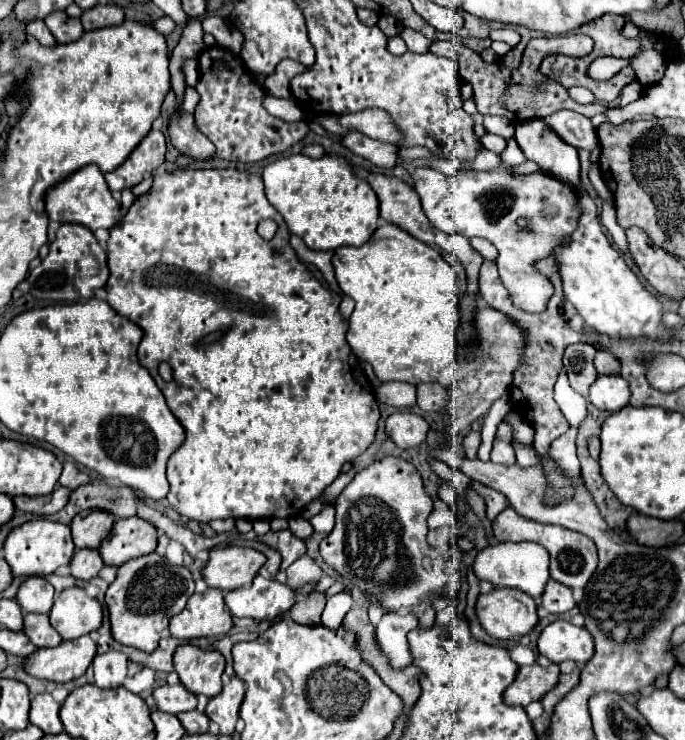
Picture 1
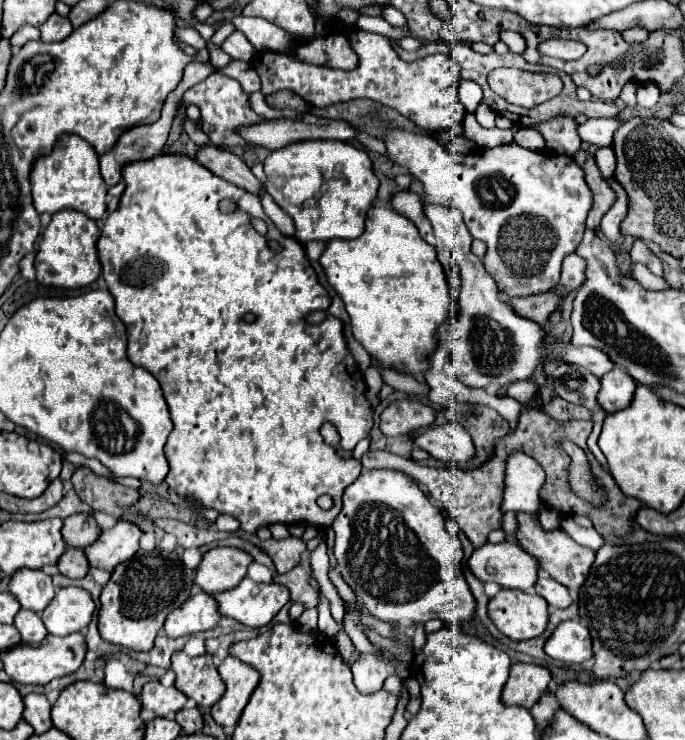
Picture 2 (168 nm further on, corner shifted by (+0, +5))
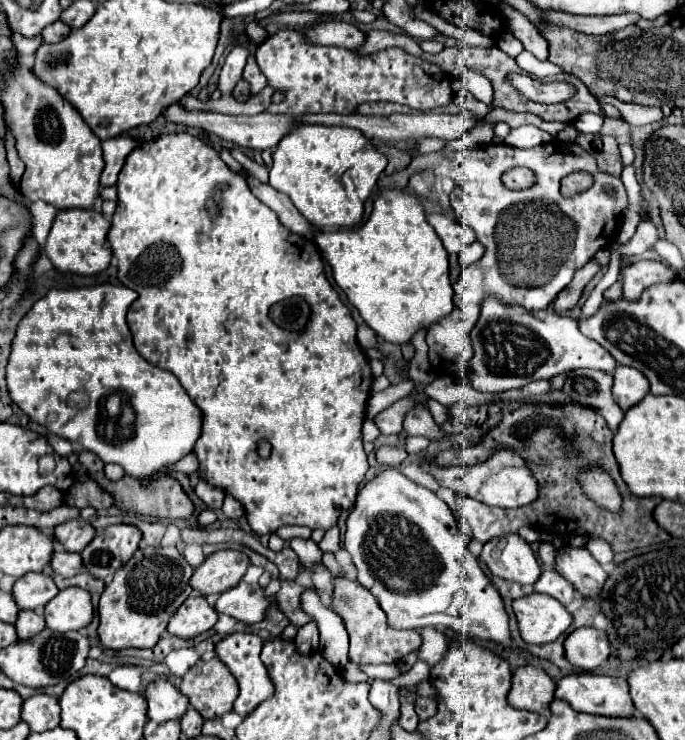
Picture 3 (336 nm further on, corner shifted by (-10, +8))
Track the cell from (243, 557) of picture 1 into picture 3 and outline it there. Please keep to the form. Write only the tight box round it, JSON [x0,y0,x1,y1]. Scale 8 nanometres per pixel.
[190,549,250,595]

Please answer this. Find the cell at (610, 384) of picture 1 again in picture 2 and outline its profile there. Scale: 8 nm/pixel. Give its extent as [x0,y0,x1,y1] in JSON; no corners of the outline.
[598,366,636,414]

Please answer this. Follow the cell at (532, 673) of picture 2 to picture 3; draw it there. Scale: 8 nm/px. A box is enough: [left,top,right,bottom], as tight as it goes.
[508,665,556,713]

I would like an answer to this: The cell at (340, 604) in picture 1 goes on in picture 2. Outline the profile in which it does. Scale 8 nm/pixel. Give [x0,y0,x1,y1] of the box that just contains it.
[318,598,338,638]

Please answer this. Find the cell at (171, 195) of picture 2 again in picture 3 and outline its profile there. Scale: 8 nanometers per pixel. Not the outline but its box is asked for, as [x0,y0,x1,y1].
[108,133,374,535]

